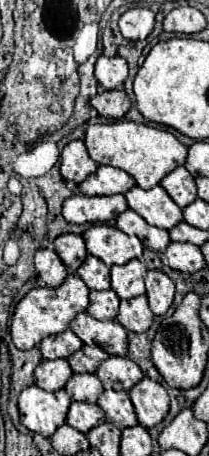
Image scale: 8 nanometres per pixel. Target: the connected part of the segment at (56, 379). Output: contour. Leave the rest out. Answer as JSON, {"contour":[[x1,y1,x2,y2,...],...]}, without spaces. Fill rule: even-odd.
{"contour":[[54,359,54,361,42,361,34,371,34,383,44,391,58,391,62,389,68,379,72,377,72,369,66,359]]}

